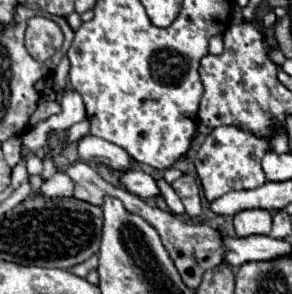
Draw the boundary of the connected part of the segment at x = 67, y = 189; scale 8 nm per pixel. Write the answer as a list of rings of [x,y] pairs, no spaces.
[[[57,171],[51,179],[47,179],[43,185],[41,185],[41,189],[39,189],[39,193],[41,195],[45,195],[45,197],[71,197],[71,191],[73,191],[73,183],[71,183],[71,179],[67,179],[67,175],[63,175],[61,171]]]

